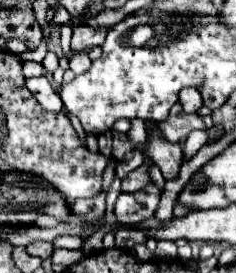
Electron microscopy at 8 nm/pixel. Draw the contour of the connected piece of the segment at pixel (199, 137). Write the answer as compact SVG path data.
M202 129L202 131L192 131L188 137L186 137L186 143L184 143L184 153L186 157L192 157L204 143L208 141L208 129Z

